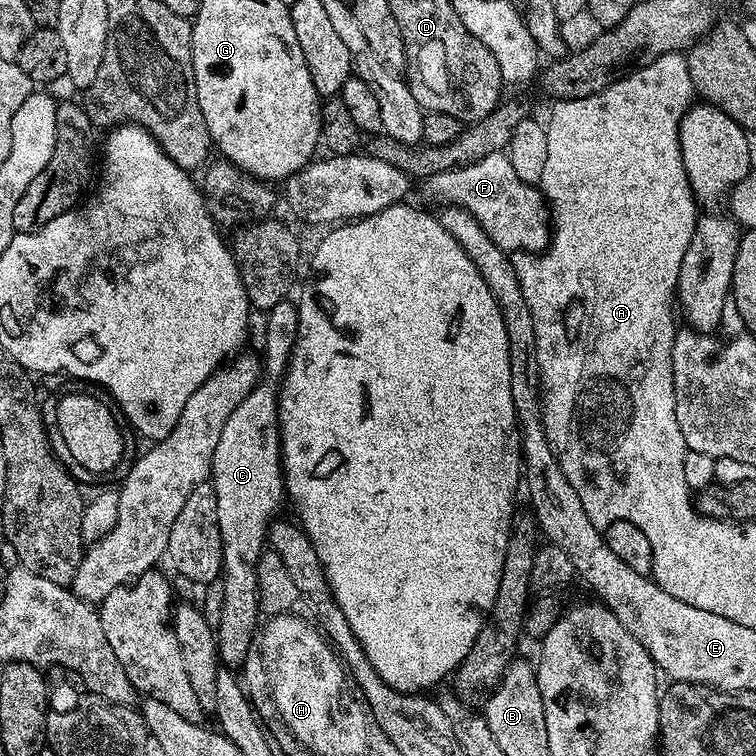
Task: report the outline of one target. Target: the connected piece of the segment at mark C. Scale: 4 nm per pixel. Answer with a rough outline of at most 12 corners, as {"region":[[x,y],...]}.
{"region":[[267,309],[262,376],[214,449],[225,669],[260,619],[256,564],[286,504],[280,393],[298,338]]}

